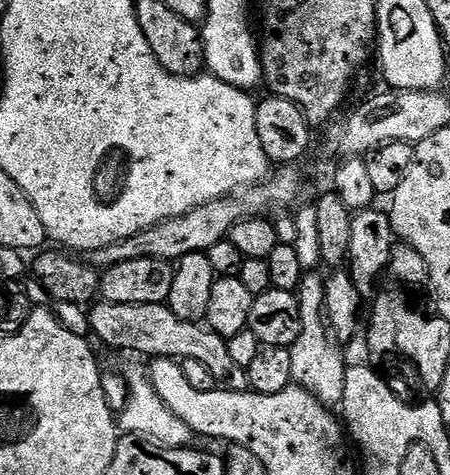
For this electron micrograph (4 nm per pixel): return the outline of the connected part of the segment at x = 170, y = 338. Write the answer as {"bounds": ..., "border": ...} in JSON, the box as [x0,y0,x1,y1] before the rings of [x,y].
{"bounds":[88,300,248,393],"border":[[[101,300],[99,303],[91,306],[90,312],[92,314],[88,317],[88,325],[92,328],[92,333],[104,345],[109,345],[112,349],[125,349],[128,353],[141,353],[142,356],[148,357],[147,359],[155,359],[157,357],[171,357],[173,361],[185,361],[186,359],[195,359],[198,363],[203,363],[210,370],[210,375],[214,375],[217,386],[233,389],[235,393],[242,393],[248,389],[248,370],[238,367],[238,363],[234,363],[233,357],[230,355],[230,347],[225,337],[218,335],[214,330],[208,328],[207,324],[197,323],[194,321],[187,321],[178,315],[174,315],[174,311],[170,311],[170,307],[165,303],[159,305],[158,303],[110,303],[109,301]]]}

